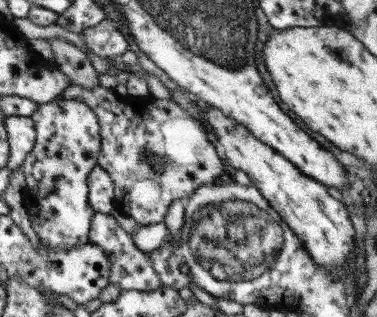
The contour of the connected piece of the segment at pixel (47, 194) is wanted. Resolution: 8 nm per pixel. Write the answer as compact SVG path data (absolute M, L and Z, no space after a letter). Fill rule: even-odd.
M57 97L49 103L37 104L30 118L34 125L34 145L25 156L20 168L25 180L22 201L28 212L31 227L39 242L42 245L48 245L55 251L87 243L90 217L94 211L86 202L86 181L89 171L96 164L97 152L101 147L96 115L78 99L59 99Z

